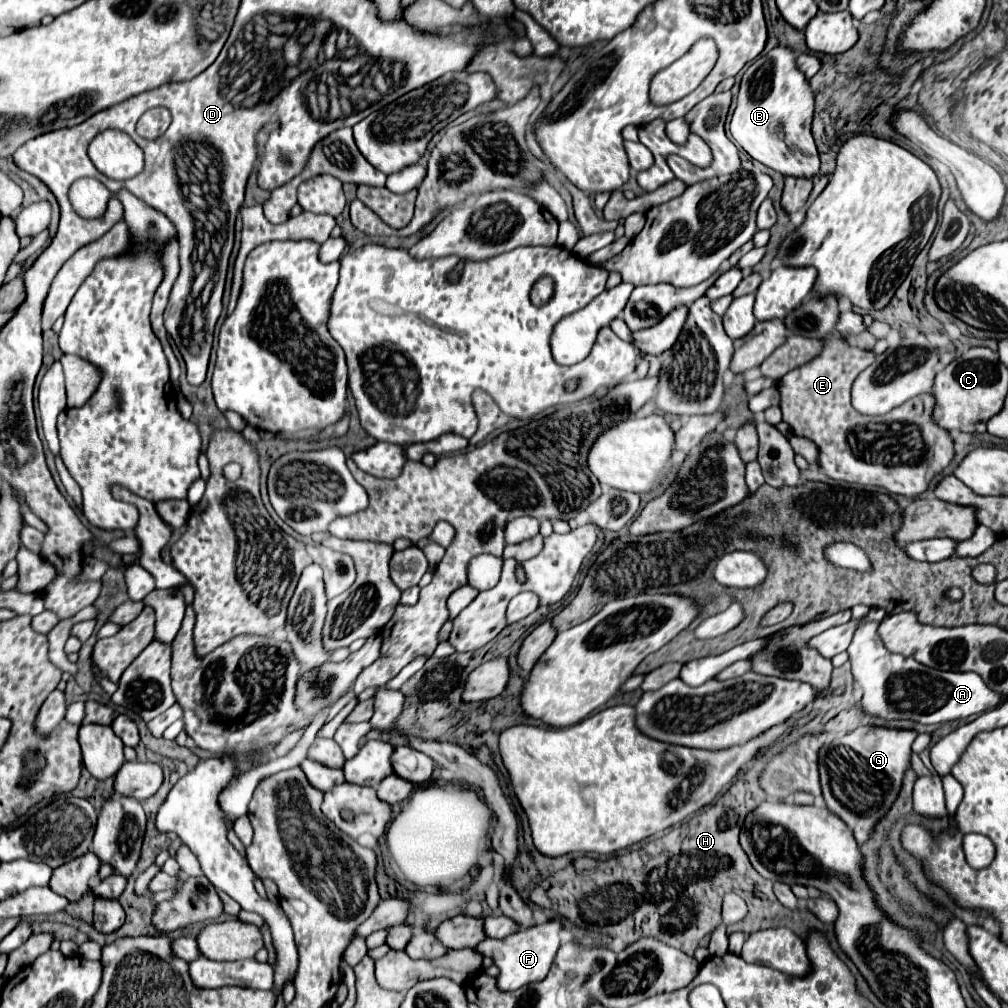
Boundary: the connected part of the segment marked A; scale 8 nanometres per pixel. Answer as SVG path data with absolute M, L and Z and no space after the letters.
M853 606L853 620L859 622L853 642L847 648L853 666L853 678L863 690L863 708L869 716L897 720L907 718L919 724L939 724L949 720L961 720L973 714L981 714L989 708L999 706L1005 696L987 688L979 674L975 672L943 672L919 664L913 658L903 658L891 654L879 634L879 622L863 620L869 614L869 606Z

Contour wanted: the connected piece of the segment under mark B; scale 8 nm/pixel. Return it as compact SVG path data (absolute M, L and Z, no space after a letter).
M775 46L771 52L751 62L741 80L729 130L737 146L767 168L783 176L815 178L821 164L811 136L815 96L803 72L795 68L795 56L791 48Z

